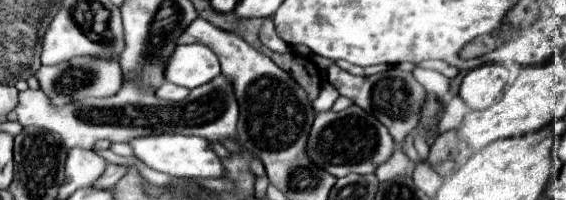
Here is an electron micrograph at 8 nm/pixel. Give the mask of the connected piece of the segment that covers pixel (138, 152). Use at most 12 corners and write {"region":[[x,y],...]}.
{"region":[[153,134],[129,140],[133,154],[178,178],[219,178],[205,138]]}

